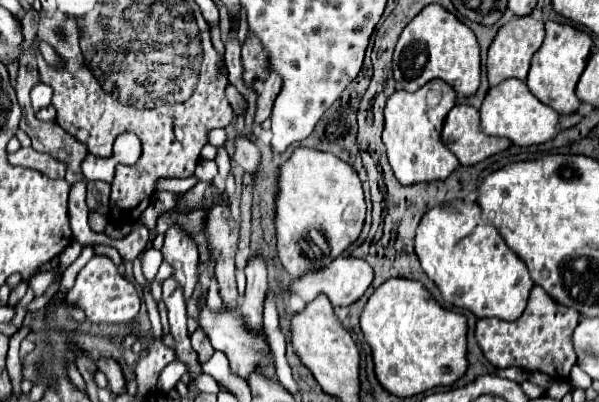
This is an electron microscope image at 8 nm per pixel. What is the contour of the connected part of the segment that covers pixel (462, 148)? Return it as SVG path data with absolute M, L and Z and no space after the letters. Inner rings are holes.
M455 106L443 126L443 144L457 156L463 166L475 166L477 162L503 152L511 146L511 140L485 136L479 128L479 112L473 106Z

